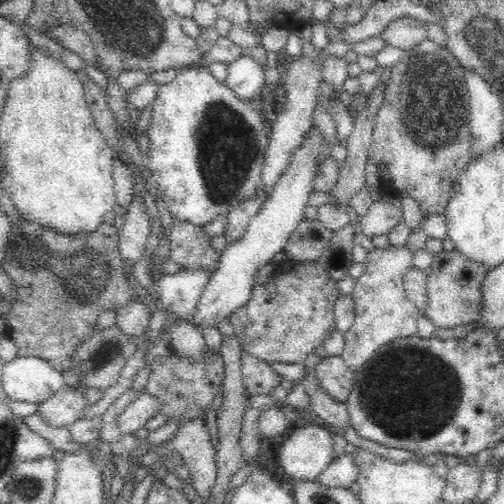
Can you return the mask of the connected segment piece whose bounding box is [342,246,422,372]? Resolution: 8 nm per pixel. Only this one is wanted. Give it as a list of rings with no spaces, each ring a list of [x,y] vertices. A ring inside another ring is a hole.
[[[406,247],[374,249],[363,263],[366,274],[356,281],[351,295],[356,301],[356,321],[345,333],[346,350],[342,359],[352,370],[359,371],[385,347],[398,340],[418,337],[418,318],[422,315],[406,295],[403,280],[413,268],[413,254]]]

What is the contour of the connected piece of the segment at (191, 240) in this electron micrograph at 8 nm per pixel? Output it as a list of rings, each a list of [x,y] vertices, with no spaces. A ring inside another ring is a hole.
[[[178,220],[169,228],[169,258],[179,269],[214,269],[221,253],[210,247],[209,238],[201,227]]]

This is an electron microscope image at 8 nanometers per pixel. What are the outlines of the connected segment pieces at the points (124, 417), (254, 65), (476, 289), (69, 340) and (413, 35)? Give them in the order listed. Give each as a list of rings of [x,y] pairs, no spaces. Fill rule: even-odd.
[[[145,390],[139,392],[137,400],[127,406],[125,410],[117,417],[116,425],[119,428],[120,434],[133,434],[144,424],[157,416],[159,401],[153,398]]]
[[[243,54],[227,65],[226,87],[245,102],[259,98],[265,84],[265,70],[249,54]]]
[[[442,250],[433,256],[433,264],[427,271],[427,304],[422,313],[438,329],[457,329],[460,326],[468,327],[480,317],[482,303],[482,284],[487,272],[465,260],[458,251]]]
[[[102,223],[93,233],[84,236],[64,236],[48,229],[38,229],[38,225],[14,225],[9,236],[5,263],[1,270],[16,287],[16,304],[2,316],[9,326],[9,335],[17,349],[16,358],[36,356],[44,359],[54,368],[64,372],[72,366],[72,359],[79,343],[97,327],[97,320],[106,310],[116,310],[124,304],[116,304],[116,298],[128,296],[128,282],[124,278],[123,261],[119,249],[119,231]]]
[[[404,17],[388,23],[380,35],[389,46],[403,49],[412,48],[424,39],[429,39],[427,23],[412,17]]]

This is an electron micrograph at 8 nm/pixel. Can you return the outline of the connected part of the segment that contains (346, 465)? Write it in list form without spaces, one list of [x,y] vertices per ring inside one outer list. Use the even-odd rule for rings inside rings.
[[[344,453],[334,459],[322,474],[317,476],[317,481],[328,488],[349,489],[359,479],[359,468],[351,453]]]

